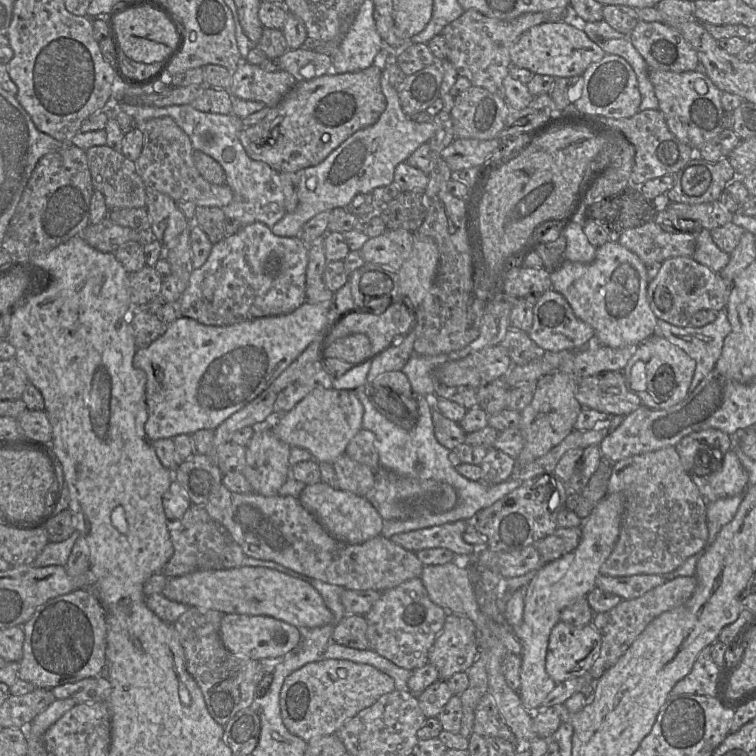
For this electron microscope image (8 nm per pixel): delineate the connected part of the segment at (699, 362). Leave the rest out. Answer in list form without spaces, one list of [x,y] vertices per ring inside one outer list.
[[[726,308],[717,312],[713,322],[702,327],[678,327],[658,319],[657,334],[682,349],[696,362],[688,394],[715,368],[722,354],[725,337],[730,331]]]

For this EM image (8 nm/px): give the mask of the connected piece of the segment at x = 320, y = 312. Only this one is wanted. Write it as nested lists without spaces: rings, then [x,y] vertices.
[[[304,302],[300,307],[289,314],[257,318],[249,321],[240,322],[229,326],[204,325],[192,318],[179,317],[167,325],[164,334],[153,341],[148,347],[136,350],[133,357],[133,366],[142,369],[146,373],[146,405],[148,418],[144,429],[151,442],[163,438],[173,438],[180,434],[191,435],[198,430],[215,430],[224,420],[236,411],[243,408],[247,403],[256,398],[266,390],[272,382],[314,341],[324,329],[329,325],[337,312],[333,310],[332,304],[319,304]]]

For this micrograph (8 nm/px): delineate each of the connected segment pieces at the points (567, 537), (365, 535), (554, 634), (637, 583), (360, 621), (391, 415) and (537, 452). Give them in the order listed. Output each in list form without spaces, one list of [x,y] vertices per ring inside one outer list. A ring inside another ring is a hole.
[[[560,528],[536,542],[533,546],[539,552],[544,565],[574,551],[582,538],[582,528]]]
[[[320,481],[316,484],[306,485],[298,499],[330,535],[342,542],[361,544],[381,534],[384,519],[363,496],[344,491],[340,488],[332,488],[325,482]]]
[[[559,621],[551,630],[545,668],[548,675],[556,682],[588,676],[589,671],[598,658],[601,649],[601,636],[592,624],[573,626]]]
[[[600,574],[596,579],[596,587],[626,600],[641,597],[651,589],[665,582],[664,576],[656,574],[639,574],[621,577]]]
[[[345,615],[335,626],[332,641],[358,650],[370,649],[365,616]]]
[[[400,371],[386,372],[364,385],[365,394],[383,416],[405,430],[412,430],[418,421],[417,395],[413,392],[409,379]]]
[[[554,371],[544,375],[536,382],[532,401],[521,412],[522,420],[519,428],[524,446],[516,458],[517,467],[526,467],[542,457],[575,430],[575,423],[583,409],[575,398],[577,380],[567,373]]]

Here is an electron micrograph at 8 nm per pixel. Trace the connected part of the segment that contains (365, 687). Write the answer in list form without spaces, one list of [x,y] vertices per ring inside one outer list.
[[[323,659],[286,677],[280,693],[281,717],[290,733],[310,742],[337,733],[345,722],[395,689],[393,678],[372,665]]]

